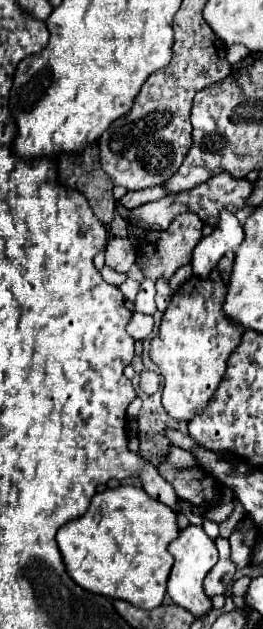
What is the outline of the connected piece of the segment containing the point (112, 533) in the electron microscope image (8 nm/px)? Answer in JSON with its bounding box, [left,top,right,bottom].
[56,486,178,608]

